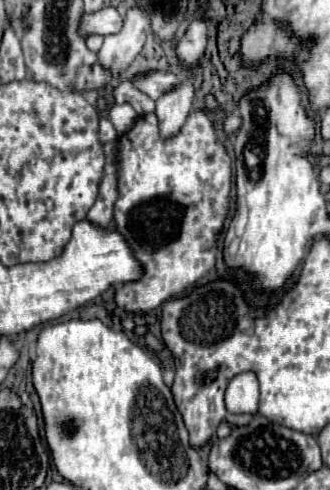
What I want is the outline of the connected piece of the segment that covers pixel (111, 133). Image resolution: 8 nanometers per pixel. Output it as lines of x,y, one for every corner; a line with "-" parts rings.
101,119
101,127
99,127
99,139
101,139
101,143
109,143
109,141
115,141
115,139
117,139
117,131
115,131
115,127
111,125
111,121

